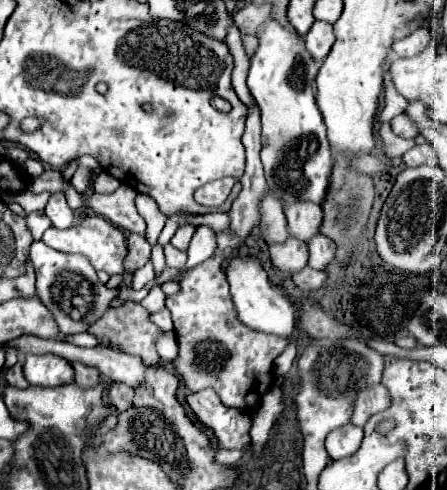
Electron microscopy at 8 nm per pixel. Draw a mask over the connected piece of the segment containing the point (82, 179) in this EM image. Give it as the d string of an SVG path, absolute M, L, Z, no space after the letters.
M78 168L72 176L72 186L76 188L76 192L82 194L82 192L86 192L88 184L90 184L90 170L88 168Z

